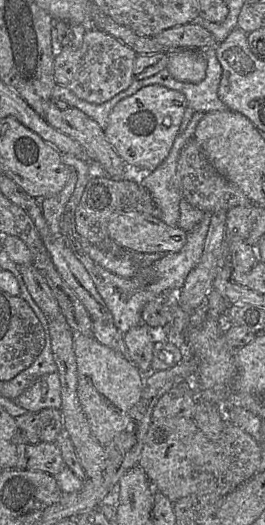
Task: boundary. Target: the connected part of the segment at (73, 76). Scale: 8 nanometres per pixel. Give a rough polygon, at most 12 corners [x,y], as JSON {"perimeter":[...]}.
{"perimeter":[[87,29],[54,59],[57,85],[102,104],[134,80],[137,54]]}

